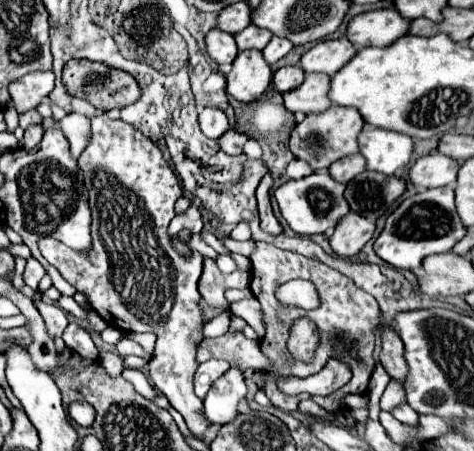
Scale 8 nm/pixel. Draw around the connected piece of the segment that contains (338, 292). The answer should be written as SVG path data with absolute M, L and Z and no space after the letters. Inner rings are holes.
M255 242L255 250L249 256L251 260L251 292L255 294L255 298L261 302L261 312L263 312L263 324L265 324L265 336L261 342L261 352L271 360L271 370L265 370L265 394L271 400L273 406L280 408L289 413L298 411L298 405L302 399L312 398L308 394L303 393L299 396L288 396L281 393L276 385L278 376L309 376L315 374L323 368L323 364L327 364L329 358L337 358L341 362L347 362L347 366L351 366L353 370L353 378L347 382L345 388L339 388L337 392L333 392L327 398L312 398L317 400L315 404L319 404L323 410L327 412L339 412L343 410L343 396L345 394L365 394L371 372L375 370L375 360L373 360L373 348L375 348L375 338L377 338L377 326L381 324L381 310L375 302L375 298L371 294L367 294L365 290L357 288L355 282L351 282L347 276L339 274L337 270L325 266L319 260L313 258L305 258L297 252L287 252L281 250L277 246L271 246L267 242ZM293 278L305 278L315 282L321 304L315 310L301 310L295 306L283 306L277 298L275 298L275 290L285 284L287 280ZM297 318L309 318L319 332L319 346L313 354L311 362L301 362L301 360L293 360L293 366L286 367L279 364L279 358L287 351L287 336L289 336L289 328Z

